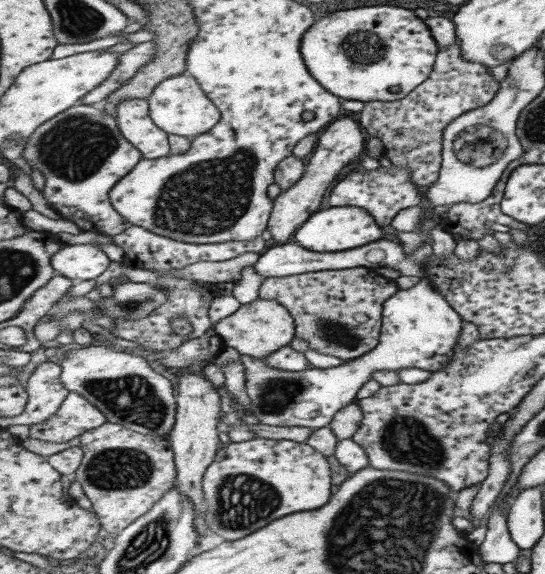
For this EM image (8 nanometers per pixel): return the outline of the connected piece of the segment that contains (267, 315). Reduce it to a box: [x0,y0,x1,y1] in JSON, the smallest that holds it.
[212,299,296,359]

